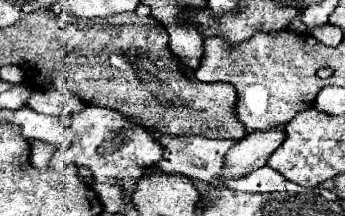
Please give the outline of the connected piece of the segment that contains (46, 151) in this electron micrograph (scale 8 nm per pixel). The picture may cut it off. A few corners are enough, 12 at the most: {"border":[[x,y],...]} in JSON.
{"border":[[34,142],[30,162],[36,168],[46,168],[52,158],[52,146]]}

